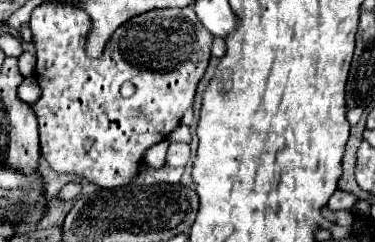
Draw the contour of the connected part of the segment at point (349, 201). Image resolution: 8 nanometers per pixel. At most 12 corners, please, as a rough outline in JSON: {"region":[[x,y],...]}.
{"region":[[337,189],[329,209],[351,211],[357,201],[353,193]]}

